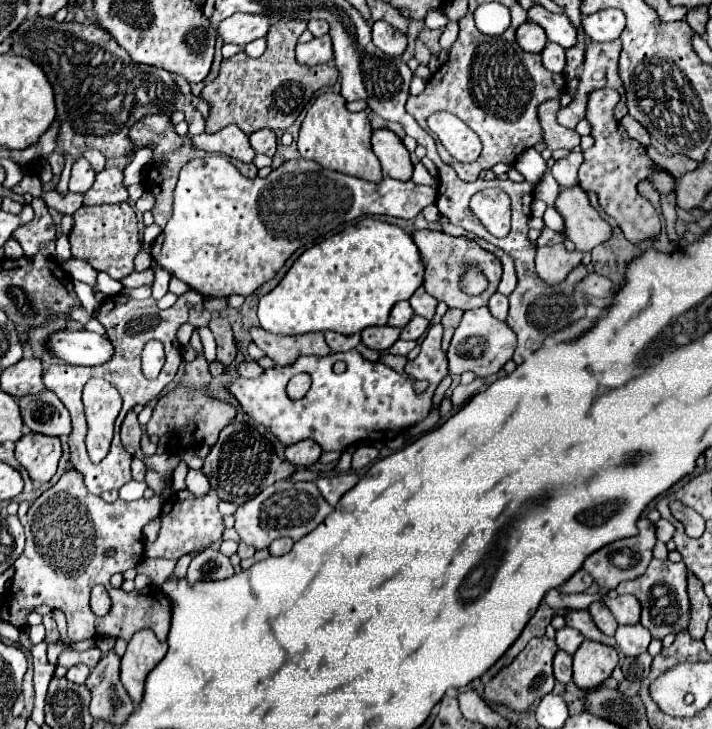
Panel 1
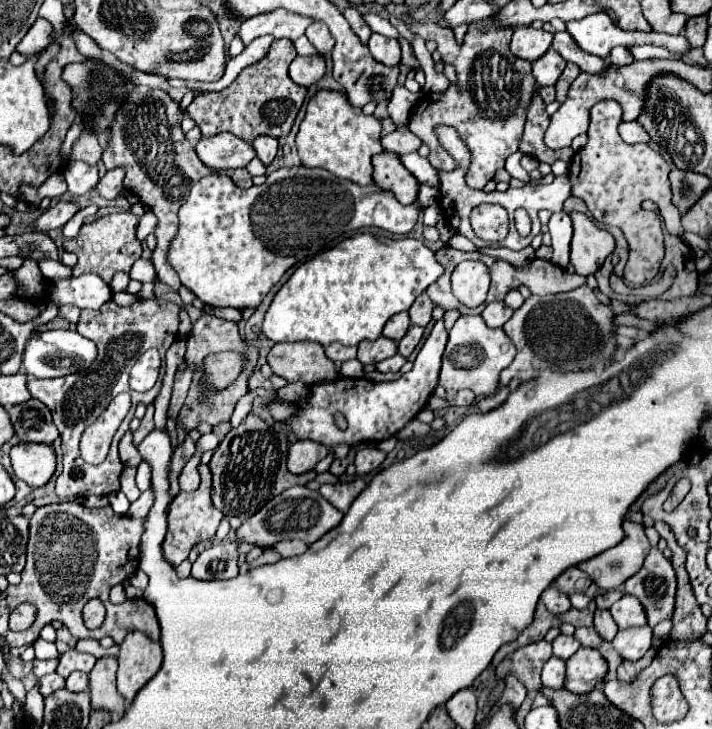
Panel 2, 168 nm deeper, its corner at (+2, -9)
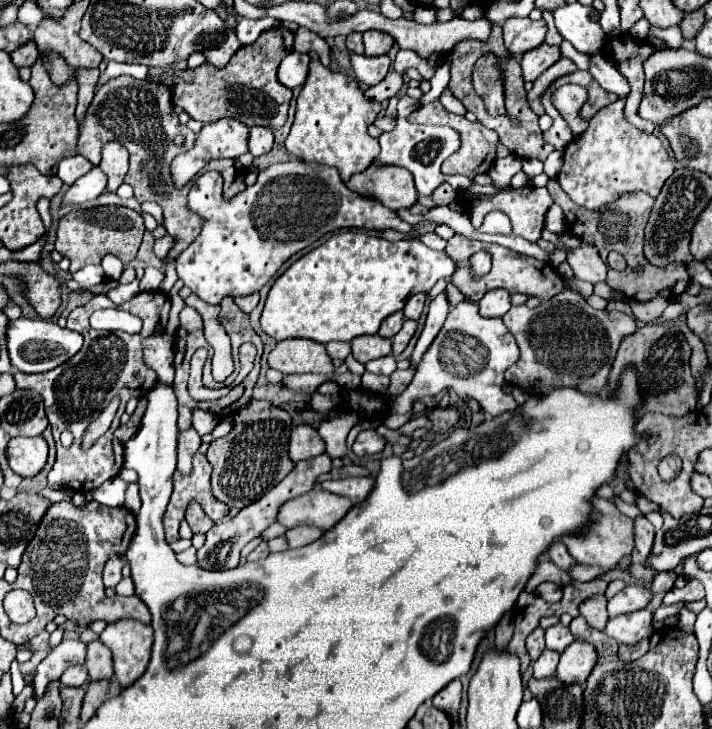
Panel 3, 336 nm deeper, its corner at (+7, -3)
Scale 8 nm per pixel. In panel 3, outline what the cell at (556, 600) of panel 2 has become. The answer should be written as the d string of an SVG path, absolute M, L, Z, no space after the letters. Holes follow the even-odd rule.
M541 583L535 593L539 597L543 597L547 603L557 603L561 599L561 587L555 585L555 583Z

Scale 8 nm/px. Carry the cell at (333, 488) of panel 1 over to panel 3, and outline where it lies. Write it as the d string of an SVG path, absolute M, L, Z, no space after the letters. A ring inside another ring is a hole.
M349 477L349 479L339 479L339 481L325 481L321 487L329 493L349 497L353 503L365 501L365 497L371 493L375 485L373 477Z

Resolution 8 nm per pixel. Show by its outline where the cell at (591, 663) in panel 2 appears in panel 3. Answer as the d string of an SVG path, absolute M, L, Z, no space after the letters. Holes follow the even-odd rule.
M575 639L563 653L557 667L557 679L563 683L585 683L589 671L593 671L597 663L597 651L591 643Z

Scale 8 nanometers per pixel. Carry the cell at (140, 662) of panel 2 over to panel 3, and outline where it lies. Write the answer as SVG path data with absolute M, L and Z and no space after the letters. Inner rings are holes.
M123 619L109 623L99 639L113 653L113 661L117 663L115 679L121 683L121 687L131 685L147 669L153 643L151 625L135 619Z

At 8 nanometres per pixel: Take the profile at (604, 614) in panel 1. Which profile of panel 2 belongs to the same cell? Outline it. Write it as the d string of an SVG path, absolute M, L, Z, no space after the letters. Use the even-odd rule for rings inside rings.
M596 609L596 613L594 613L594 629L606 641L612 641L614 635L618 633L618 625L614 623L612 615L608 611L602 611L602 609Z

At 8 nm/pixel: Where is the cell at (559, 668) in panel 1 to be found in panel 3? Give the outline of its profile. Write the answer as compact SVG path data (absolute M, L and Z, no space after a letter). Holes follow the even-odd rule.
M545 649L545 651L541 653L541 657L533 663L533 667L535 667L535 677L537 677L537 679L543 679L543 677L555 675L557 663L559 663L559 653L557 653L557 651L551 651L551 649Z

